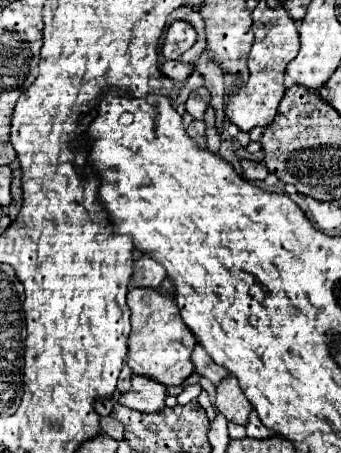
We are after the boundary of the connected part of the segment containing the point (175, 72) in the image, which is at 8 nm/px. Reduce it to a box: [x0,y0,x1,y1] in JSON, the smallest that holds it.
[161,60,193,82]

